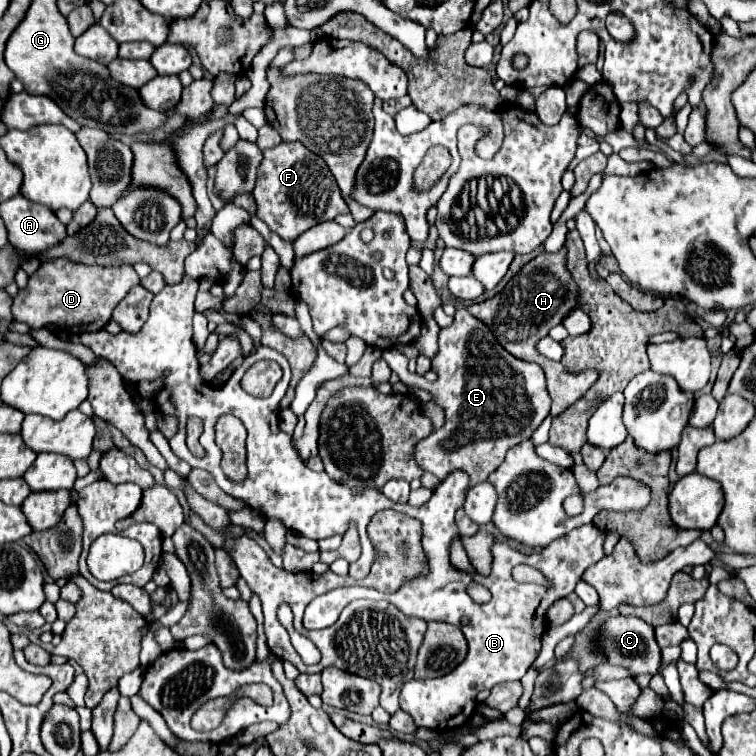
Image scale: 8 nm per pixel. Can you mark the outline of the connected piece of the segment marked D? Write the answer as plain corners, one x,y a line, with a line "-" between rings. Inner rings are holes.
49,260
29,276
25,288
13,298
13,320
27,324
29,328
45,328
47,324
61,332
75,336
81,332
101,330
109,320
113,308
127,296
127,292
139,284
139,276
133,266
85,266
71,260

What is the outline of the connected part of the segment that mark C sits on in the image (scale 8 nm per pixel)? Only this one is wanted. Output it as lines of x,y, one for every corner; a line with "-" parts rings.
613,616
601,628
601,648
609,658
609,664
619,664
637,674
657,674
661,666
661,650
655,642
653,628
637,616

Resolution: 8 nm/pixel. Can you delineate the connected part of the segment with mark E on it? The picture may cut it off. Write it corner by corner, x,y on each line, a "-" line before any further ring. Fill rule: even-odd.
459,308
455,312
453,324
449,328
443,328
439,334
439,354
433,358
433,368
431,368
439,376
437,382
427,382
425,378
411,374
403,364
403,354
395,348
385,350
383,356
391,366
391,370
399,374
401,382
405,382
409,388
417,386
429,390
435,396
433,402
441,404
447,414
445,426
441,430
435,430
433,436
421,440
421,444
417,444
417,462
421,464
423,470
435,474
439,480
445,480
455,470
469,474
467,490
485,482
489,474
495,472
497,466
503,462
511,446
529,440
531,434
539,428
539,424
547,418
551,408
551,398
547,392
545,374
541,366
509,356
509,352
505,352
505,348
501,348
501,344
495,340
493,332
481,320
471,316
467,308

